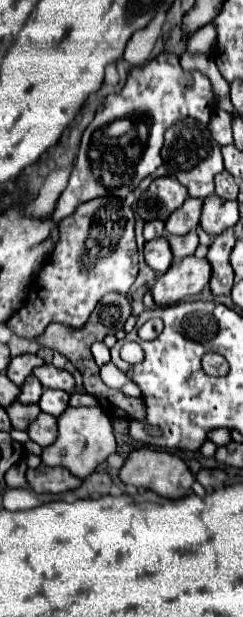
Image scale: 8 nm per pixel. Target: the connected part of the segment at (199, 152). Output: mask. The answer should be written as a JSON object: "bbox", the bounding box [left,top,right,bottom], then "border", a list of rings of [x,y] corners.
{"bbox":[162,119,224,199],"border":[[[182,119],[180,123],[174,123],[166,131],[162,159],[164,159],[164,167],[168,169],[168,175],[178,179],[192,197],[200,197],[200,199],[214,193],[214,177],[224,169],[220,145],[212,139],[208,127],[196,123],[196,119]]]}

